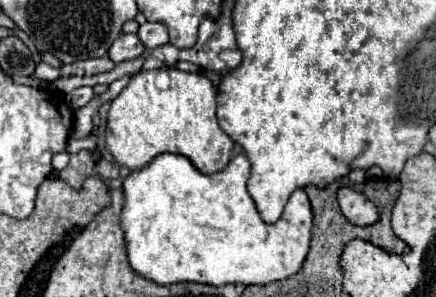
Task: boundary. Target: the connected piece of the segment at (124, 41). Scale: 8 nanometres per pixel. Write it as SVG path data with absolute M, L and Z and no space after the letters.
M120 34L114 40L112 48L108 50L108 58L118 64L118 62L124 62L124 60L134 60L134 58L142 56L144 52L146 52L146 48L136 34Z

